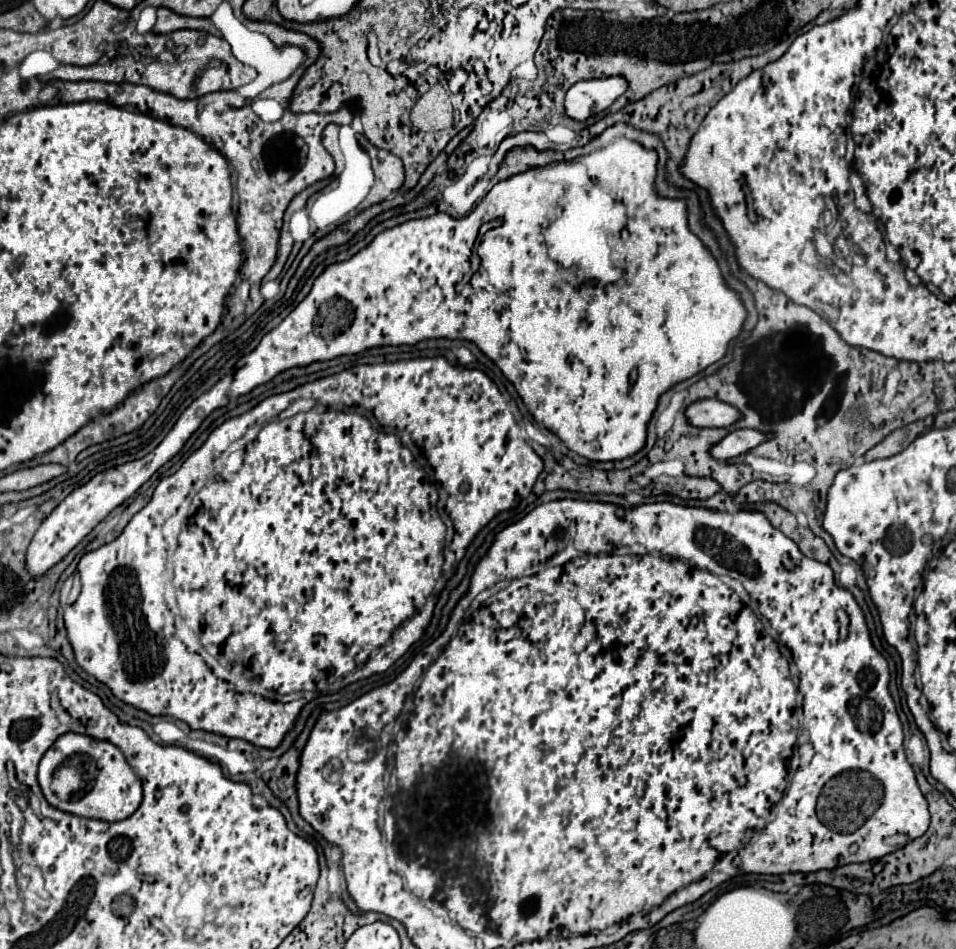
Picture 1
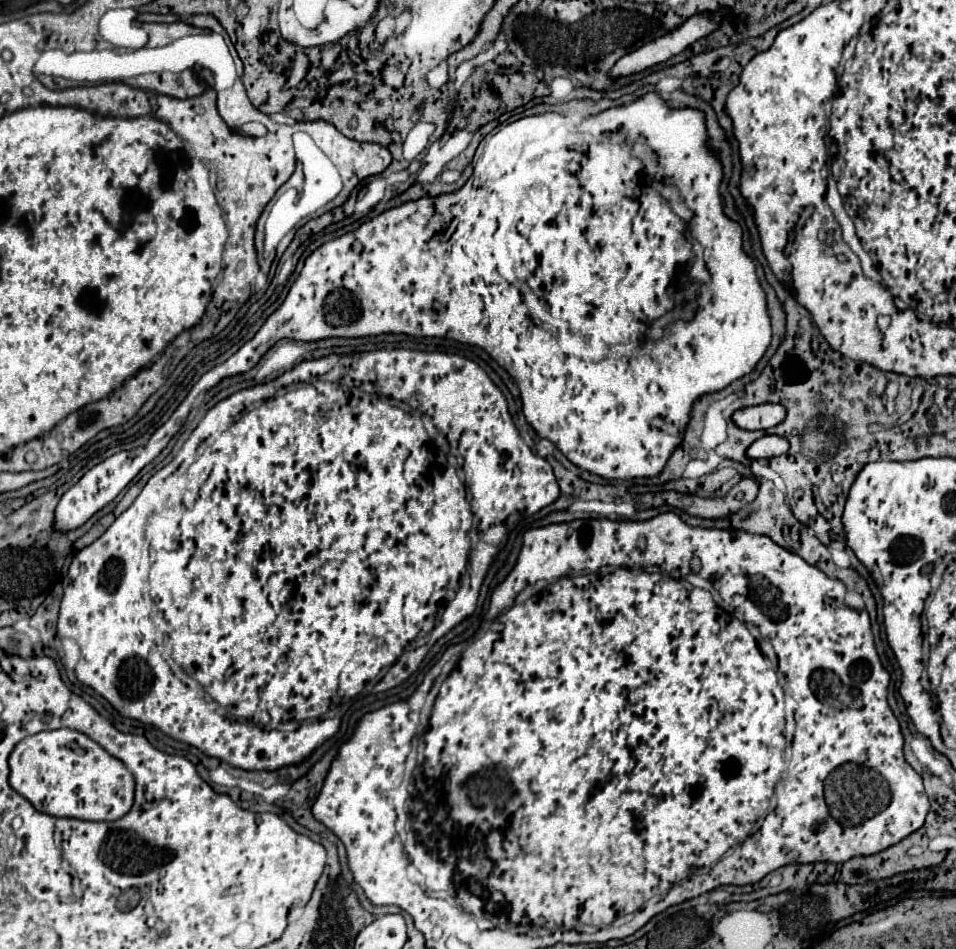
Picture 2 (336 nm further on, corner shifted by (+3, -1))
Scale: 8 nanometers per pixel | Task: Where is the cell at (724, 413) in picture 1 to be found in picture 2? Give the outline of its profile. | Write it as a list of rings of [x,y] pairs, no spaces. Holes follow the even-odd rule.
[[[759,404],[737,410],[731,420],[743,430],[767,430],[777,426],[785,418],[785,408],[781,404]]]

